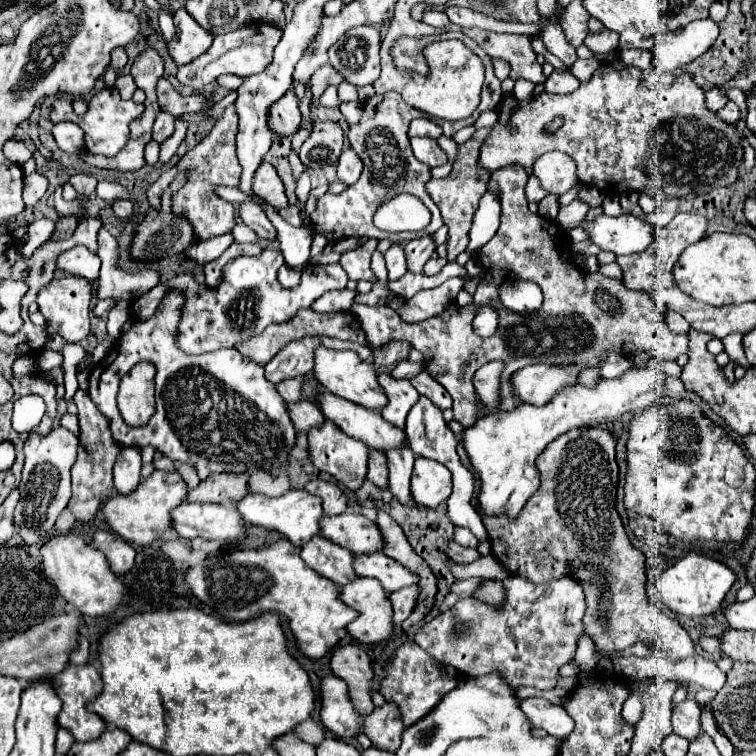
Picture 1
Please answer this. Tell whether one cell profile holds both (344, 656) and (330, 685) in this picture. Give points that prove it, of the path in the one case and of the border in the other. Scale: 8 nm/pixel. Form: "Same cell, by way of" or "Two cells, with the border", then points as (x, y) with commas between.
Two cells, with the border (333, 674), (344, 680), (348, 688), (349, 700), (353, 703), (355, 710), (364, 717)

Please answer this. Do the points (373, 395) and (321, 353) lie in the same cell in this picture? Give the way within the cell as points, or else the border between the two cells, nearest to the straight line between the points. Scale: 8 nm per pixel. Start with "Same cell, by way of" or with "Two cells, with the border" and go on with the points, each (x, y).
Same cell, by way of (355, 397), (346, 380)

